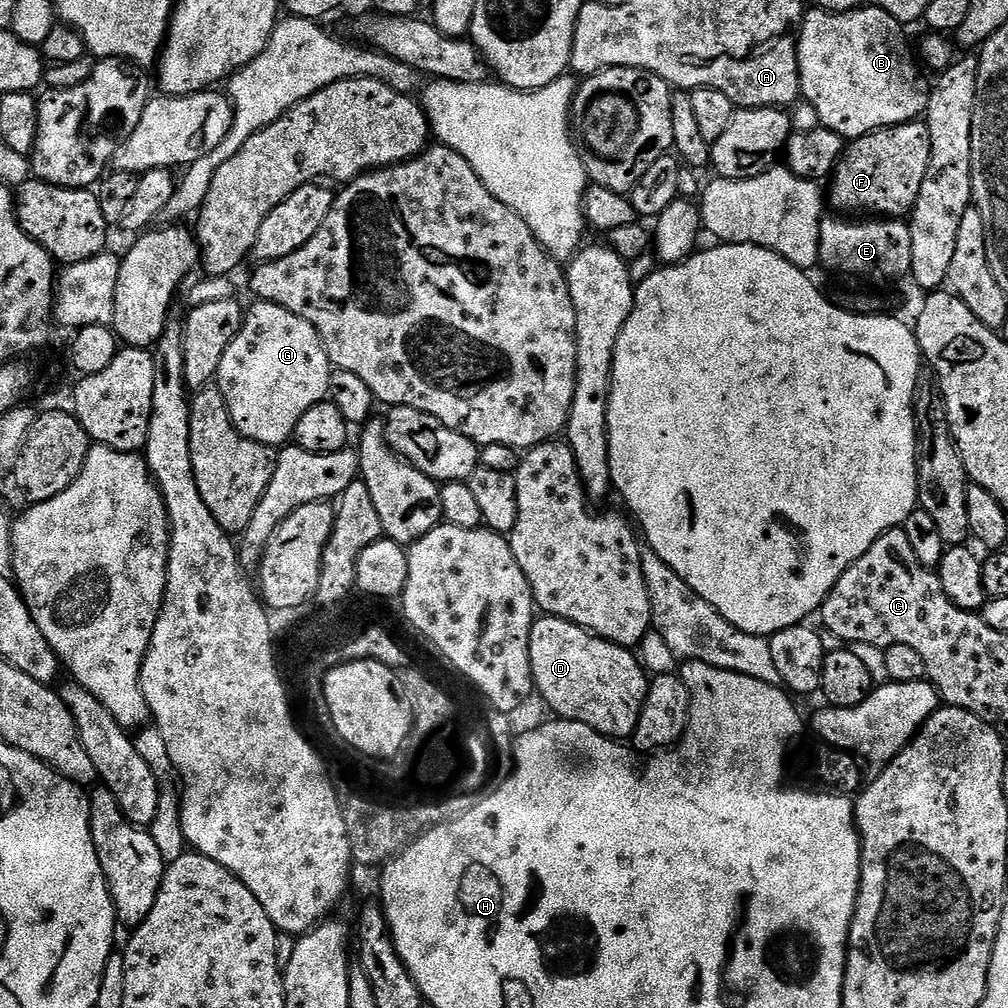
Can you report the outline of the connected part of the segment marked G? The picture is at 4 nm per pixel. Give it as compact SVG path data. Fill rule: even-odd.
M256 300L247 305L242 330L226 346L214 383L226 398L226 410L237 430L276 450L295 437L298 421L310 406L328 400L333 370L322 338L310 322L282 306Z

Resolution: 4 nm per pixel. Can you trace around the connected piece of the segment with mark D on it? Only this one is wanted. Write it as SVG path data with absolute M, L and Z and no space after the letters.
M544 614L532 626L530 666L535 691L559 719L582 722L613 738L631 737L638 726L650 676L635 651L611 644L568 620Z

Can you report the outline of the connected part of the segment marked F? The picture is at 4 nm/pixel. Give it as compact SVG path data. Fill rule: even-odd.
M923 119L911 120L905 124L899 124L893 128L879 128L876 132L871 132L865 136L851 141L844 149L844 155L840 157L840 161L836 164L836 171L830 177L830 185L832 184L832 204L837 213L840 214L875 214L880 218L904 218L911 213L912 207L918 202L918 190L922 190L922 181L926 179L926 170L930 166L930 130L927 123Z

